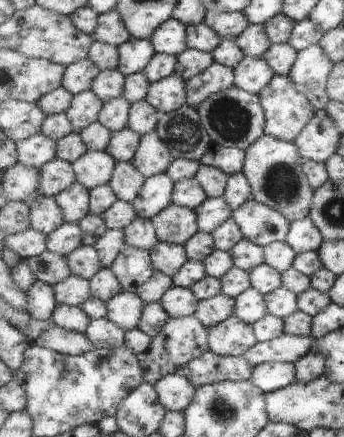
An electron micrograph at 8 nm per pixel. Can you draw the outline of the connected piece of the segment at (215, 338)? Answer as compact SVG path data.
M236 315L222 324L211 328L210 349L223 356L244 357L244 354L258 345L254 325L243 322Z

